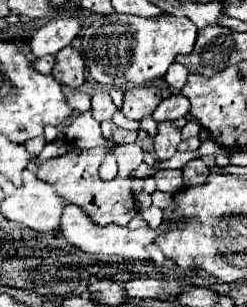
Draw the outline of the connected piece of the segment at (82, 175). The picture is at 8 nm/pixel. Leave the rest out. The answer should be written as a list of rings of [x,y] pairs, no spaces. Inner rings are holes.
[[[117,145],[113,149],[109,149],[109,147],[93,147],[93,149],[81,149],[79,153],[69,151],[65,155],[45,159],[37,169],[39,171],[37,177],[41,181],[51,183],[55,193],[61,195],[65,201],[83,207],[83,211],[95,223],[99,223],[99,225],[109,225],[109,223],[127,225],[137,213],[135,199],[133,199],[133,189],[131,189],[131,183],[135,179],[131,177],[131,171],[135,167],[139,167],[141,161],[143,161],[143,149],[139,145]],[[107,153],[115,155],[117,165],[119,165],[119,173],[111,181],[99,179],[99,165],[103,163]]]

